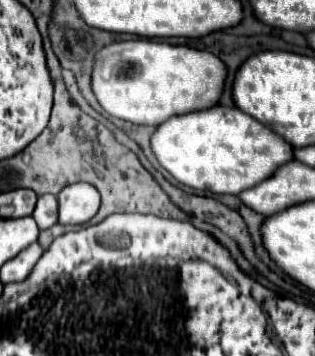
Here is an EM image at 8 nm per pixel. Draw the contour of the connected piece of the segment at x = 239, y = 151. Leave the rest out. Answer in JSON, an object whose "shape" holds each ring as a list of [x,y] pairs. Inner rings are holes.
{"shape":[[[215,106],[211,110],[173,116],[163,122],[151,138],[153,152],[181,184],[213,194],[239,194],[255,182],[263,182],[275,166],[291,162],[291,146],[261,122],[239,108]]]}

